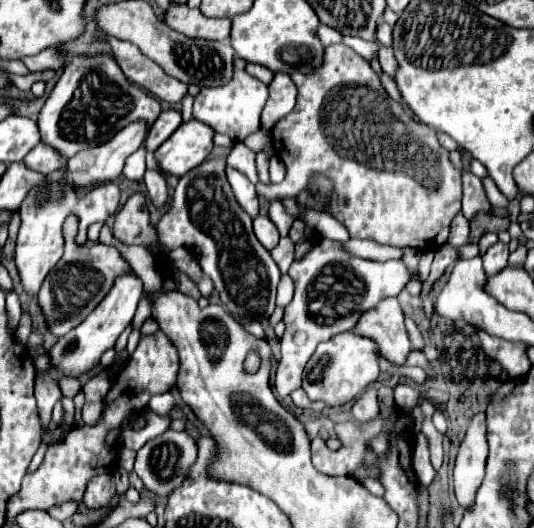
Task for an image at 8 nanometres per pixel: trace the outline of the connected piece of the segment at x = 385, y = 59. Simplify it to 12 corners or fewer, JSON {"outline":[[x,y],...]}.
{"outline":[[378,39],[378,58],[382,70],[394,79],[398,64],[393,49]]}

